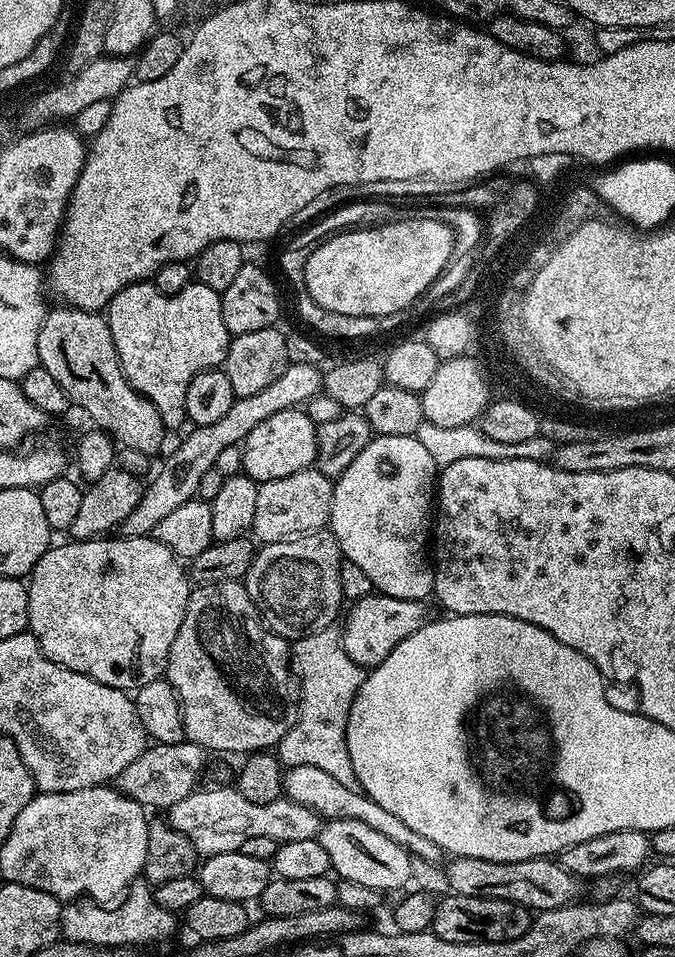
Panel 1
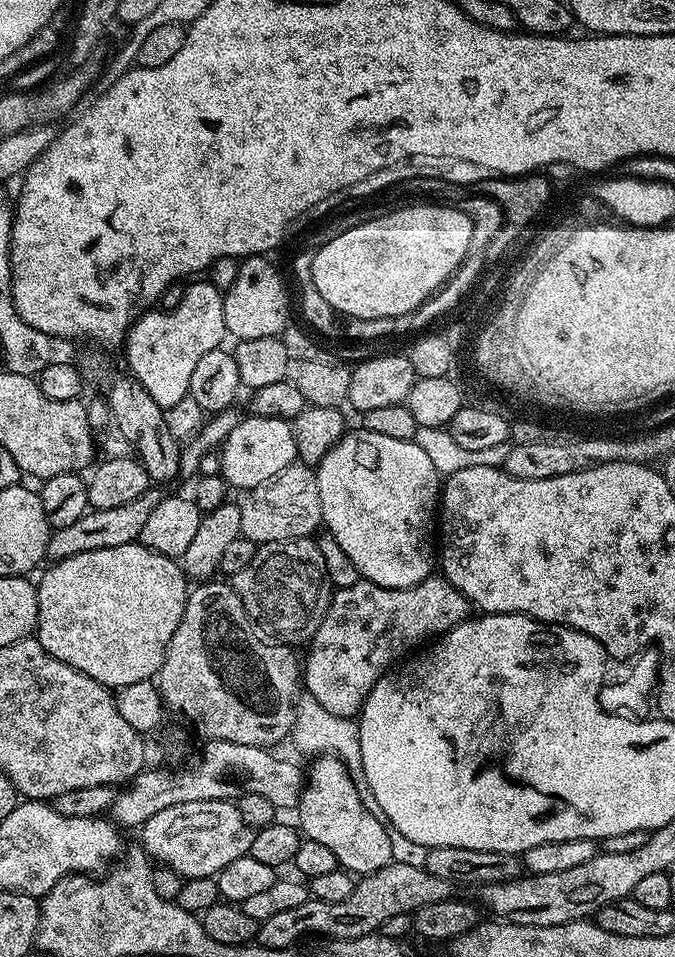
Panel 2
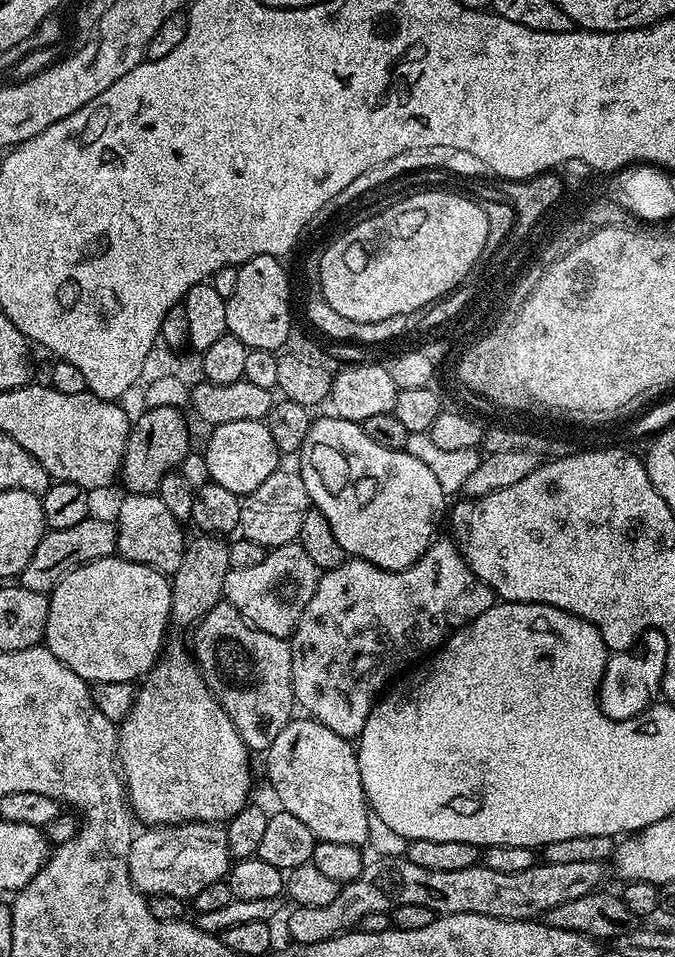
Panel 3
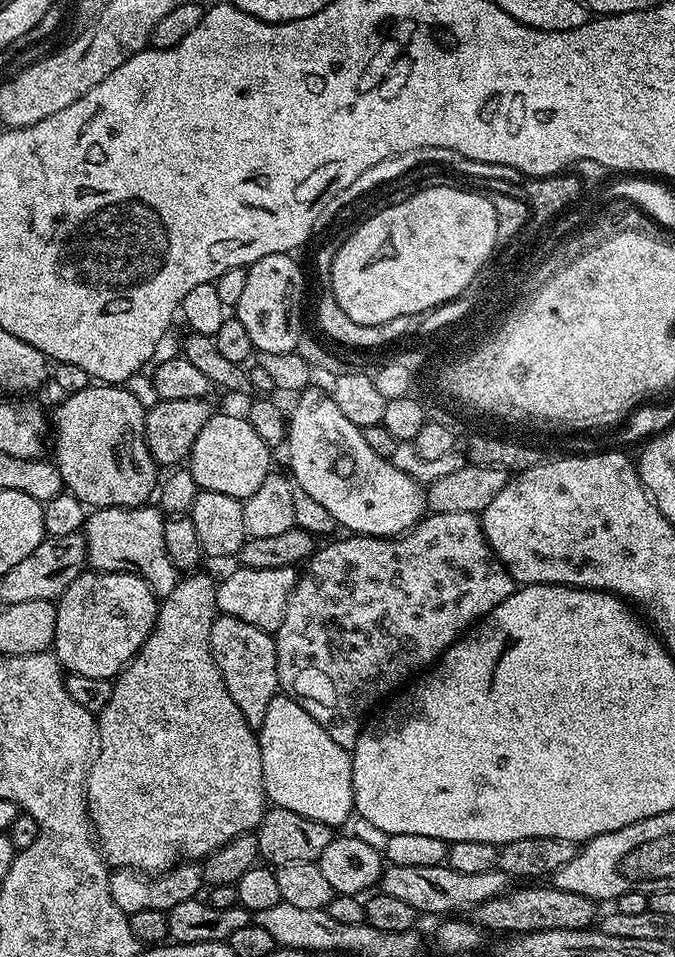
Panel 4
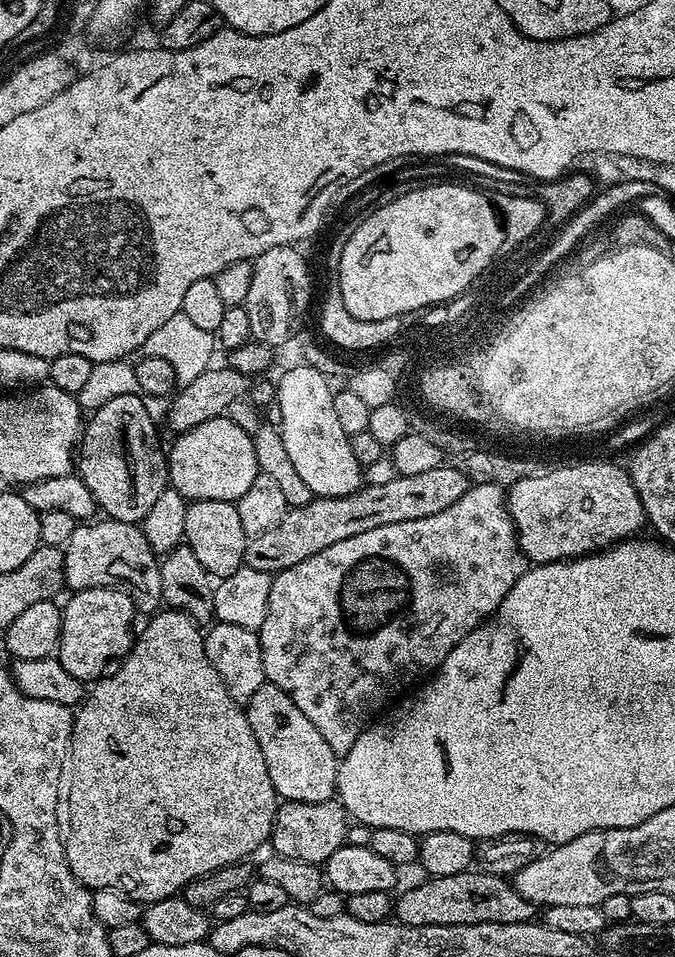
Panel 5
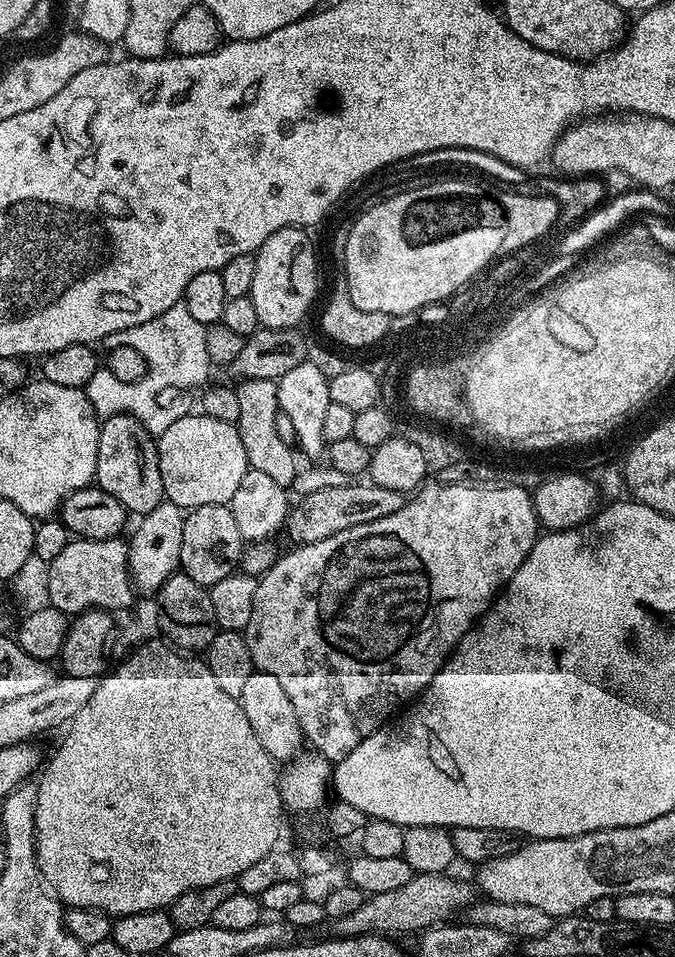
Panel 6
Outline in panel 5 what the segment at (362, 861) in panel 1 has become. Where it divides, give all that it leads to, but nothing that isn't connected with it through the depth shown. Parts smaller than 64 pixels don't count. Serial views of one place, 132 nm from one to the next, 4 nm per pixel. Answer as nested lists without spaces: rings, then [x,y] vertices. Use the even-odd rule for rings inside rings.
[[[265,682],[246,705],[250,730],[262,746],[270,782],[281,801],[326,802],[336,796],[338,758],[330,750],[330,742],[318,734],[318,726],[294,706],[294,702],[278,686]]]

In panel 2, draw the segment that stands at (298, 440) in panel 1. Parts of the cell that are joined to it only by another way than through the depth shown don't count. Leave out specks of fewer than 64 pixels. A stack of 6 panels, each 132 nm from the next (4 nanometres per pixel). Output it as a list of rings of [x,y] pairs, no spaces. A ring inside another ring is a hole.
[[[245,415],[238,422],[238,426],[230,430],[230,434],[220,445],[218,451],[222,462],[220,475],[232,490],[236,488],[247,490],[254,486],[262,486],[262,482],[274,478],[274,474],[282,474],[282,470],[297,463],[291,423],[273,416]]]

